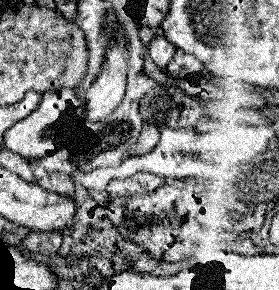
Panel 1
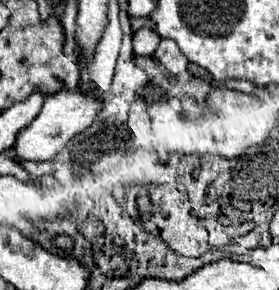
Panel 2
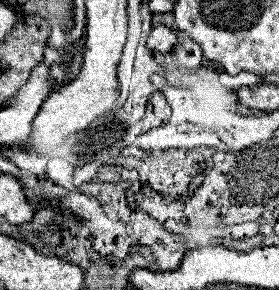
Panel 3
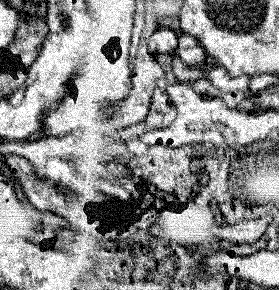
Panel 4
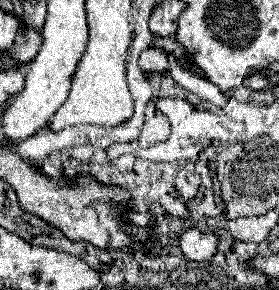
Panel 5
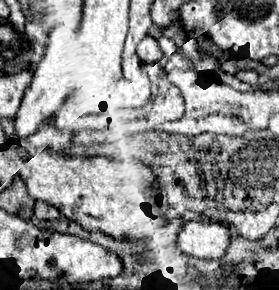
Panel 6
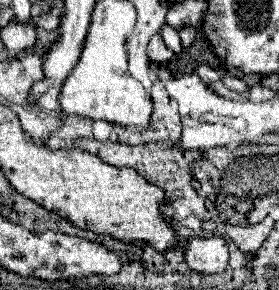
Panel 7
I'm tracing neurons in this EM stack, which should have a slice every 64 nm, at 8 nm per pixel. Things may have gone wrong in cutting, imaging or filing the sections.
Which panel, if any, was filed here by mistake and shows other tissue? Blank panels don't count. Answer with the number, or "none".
none

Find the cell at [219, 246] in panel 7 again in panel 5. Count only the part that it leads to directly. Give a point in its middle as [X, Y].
[200, 247]

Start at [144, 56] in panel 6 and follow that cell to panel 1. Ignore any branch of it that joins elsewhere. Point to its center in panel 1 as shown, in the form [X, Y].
[161, 51]

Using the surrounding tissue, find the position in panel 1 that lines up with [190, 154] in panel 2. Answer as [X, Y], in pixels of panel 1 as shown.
[192, 172]

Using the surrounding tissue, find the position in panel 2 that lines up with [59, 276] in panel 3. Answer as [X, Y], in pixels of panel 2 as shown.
[76, 272]

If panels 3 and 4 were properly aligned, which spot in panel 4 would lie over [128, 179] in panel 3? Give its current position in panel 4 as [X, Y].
[131, 161]

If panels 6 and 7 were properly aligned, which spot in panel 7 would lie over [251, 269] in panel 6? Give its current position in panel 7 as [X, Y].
[246, 283]

